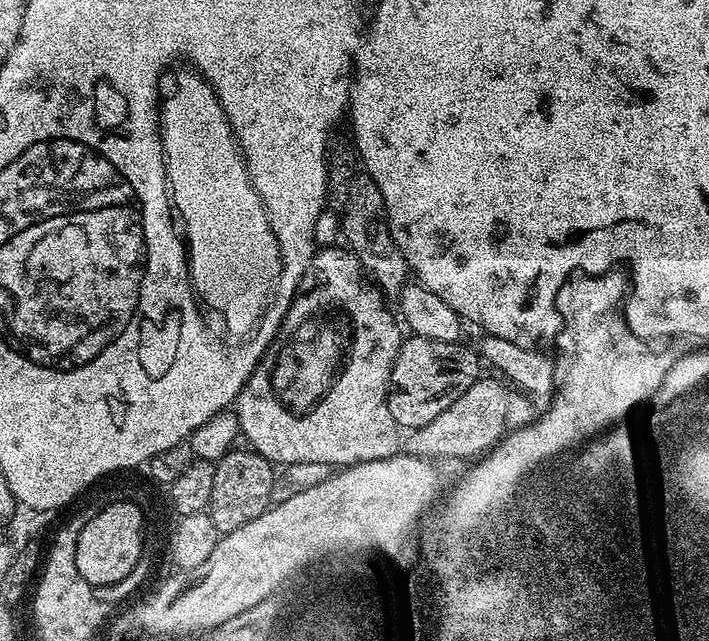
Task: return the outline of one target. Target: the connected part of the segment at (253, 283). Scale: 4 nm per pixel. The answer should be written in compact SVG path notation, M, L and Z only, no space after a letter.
M195 70L176 71L169 71L163 77L163 100L160 106L160 145L164 147L170 203L182 229L188 274L199 303L205 309L213 308L236 338L243 338L248 324L256 320L260 304L264 304L264 292L268 292L272 276L276 276L276 244L272 244L268 224L264 224L264 212L260 212L260 204L256 204L252 188L248 188L240 145L236 143L215 90Z

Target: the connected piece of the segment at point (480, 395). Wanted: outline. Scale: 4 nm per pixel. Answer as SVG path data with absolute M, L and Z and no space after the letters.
M482 376L426 426L399 427L400 452L420 459L439 460L477 457L496 446L507 431L506 420L510 410L507 387L499 379L496 380Z

